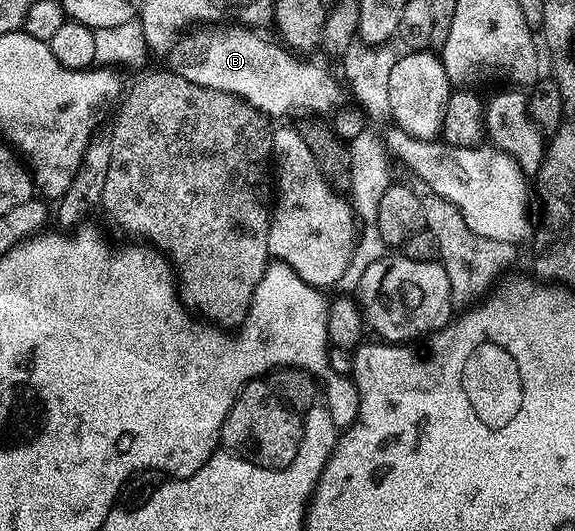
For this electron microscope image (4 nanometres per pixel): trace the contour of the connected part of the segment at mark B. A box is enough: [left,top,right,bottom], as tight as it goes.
[177,28,348,120]

